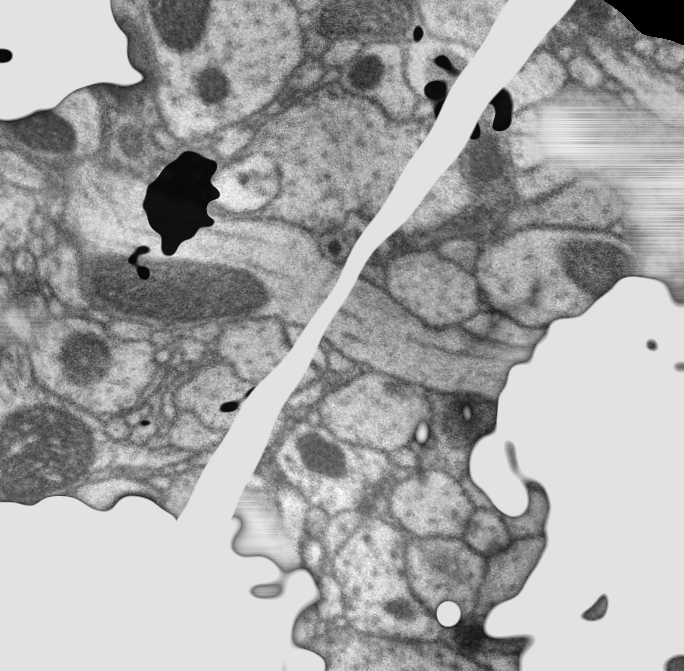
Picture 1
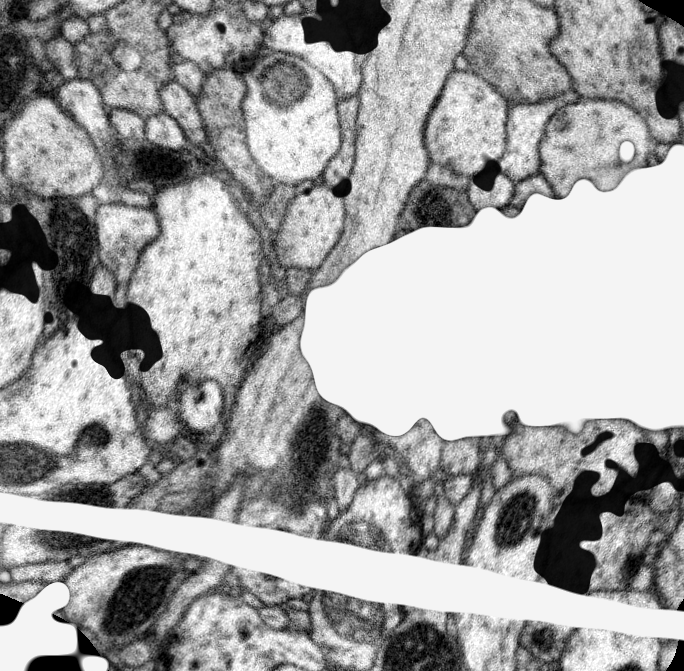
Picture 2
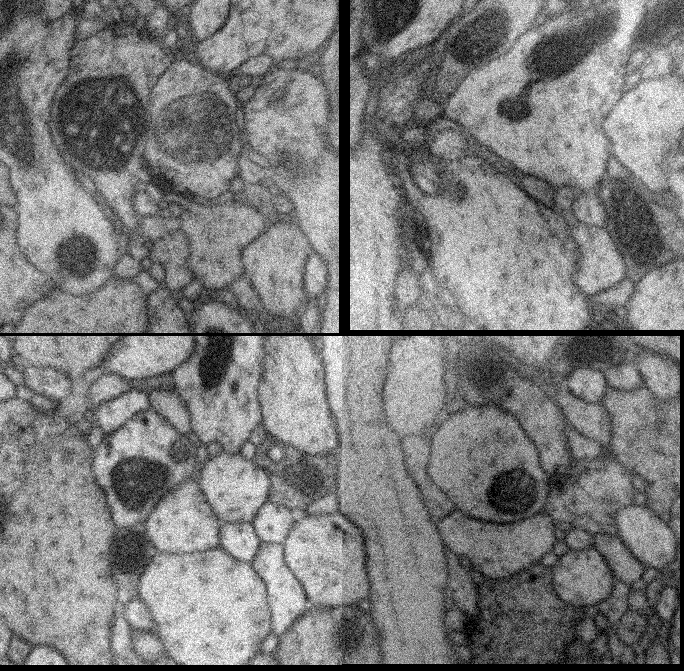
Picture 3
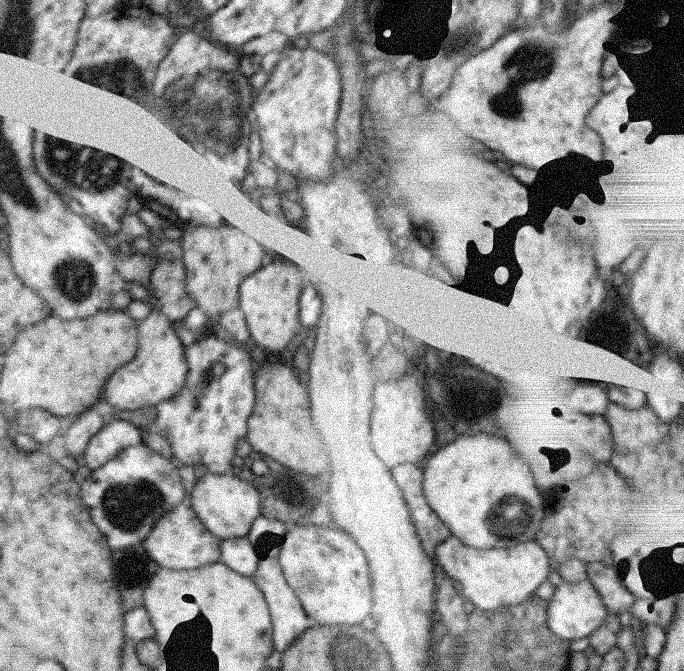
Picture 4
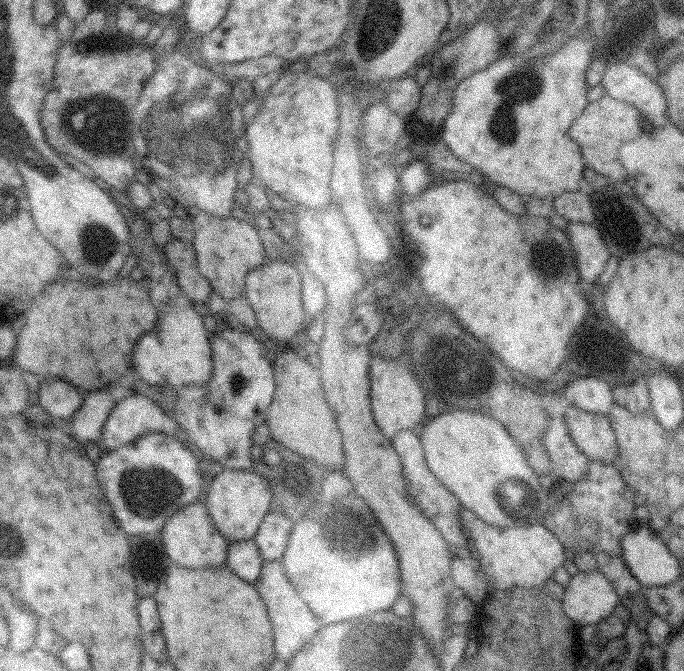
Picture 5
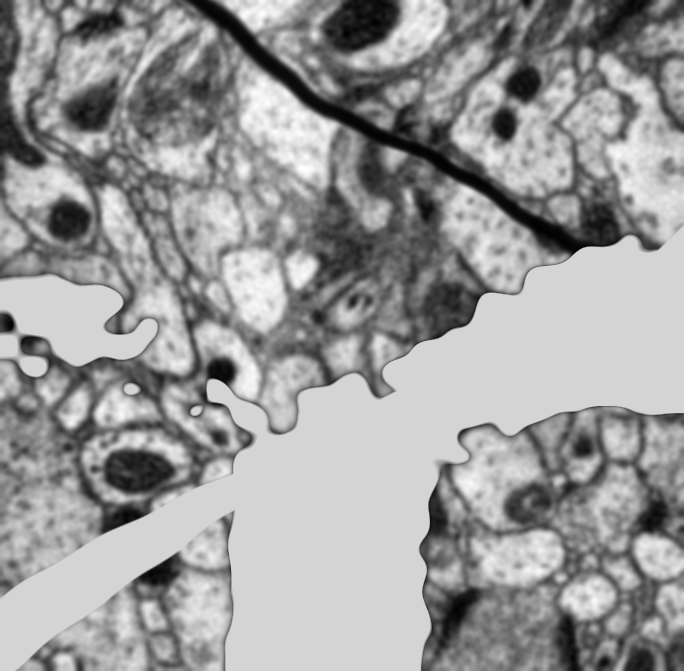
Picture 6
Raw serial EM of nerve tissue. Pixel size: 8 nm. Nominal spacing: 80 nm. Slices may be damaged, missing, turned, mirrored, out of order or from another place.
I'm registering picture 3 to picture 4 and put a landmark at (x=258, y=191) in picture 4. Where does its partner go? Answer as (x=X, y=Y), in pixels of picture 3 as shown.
(x=248, y=188)

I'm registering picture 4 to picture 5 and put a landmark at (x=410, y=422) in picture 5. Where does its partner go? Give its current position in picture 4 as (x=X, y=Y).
(x=415, y=456)

